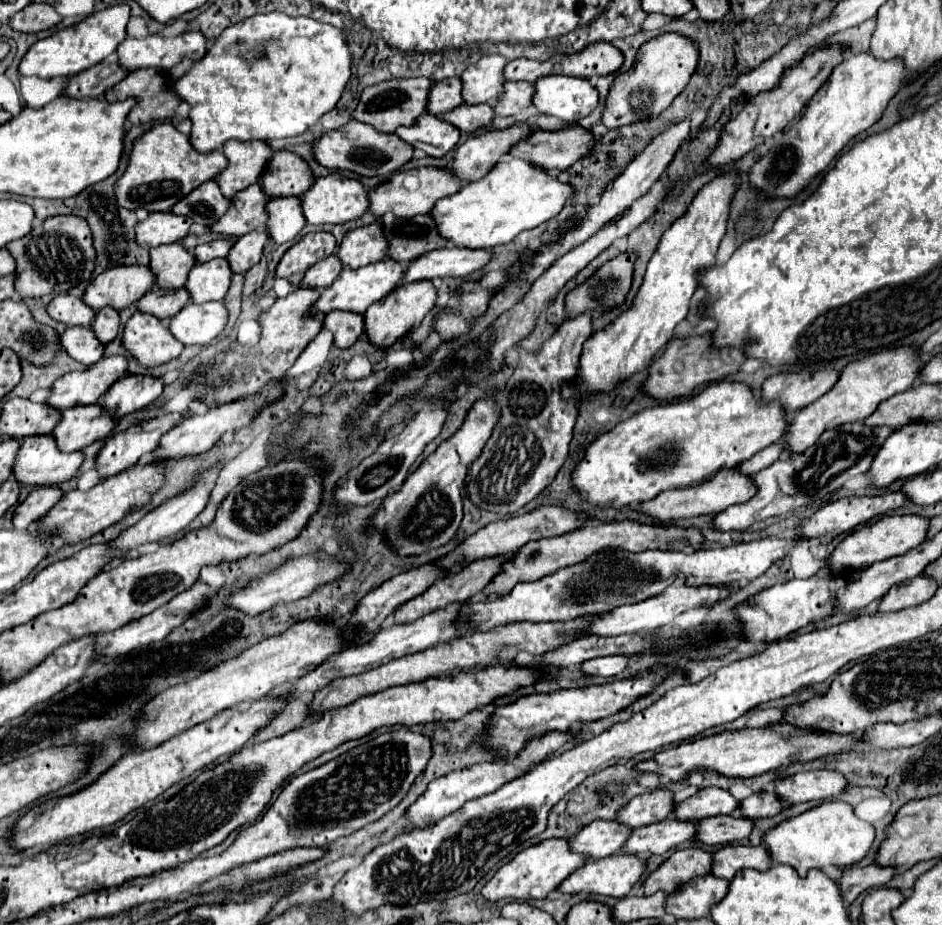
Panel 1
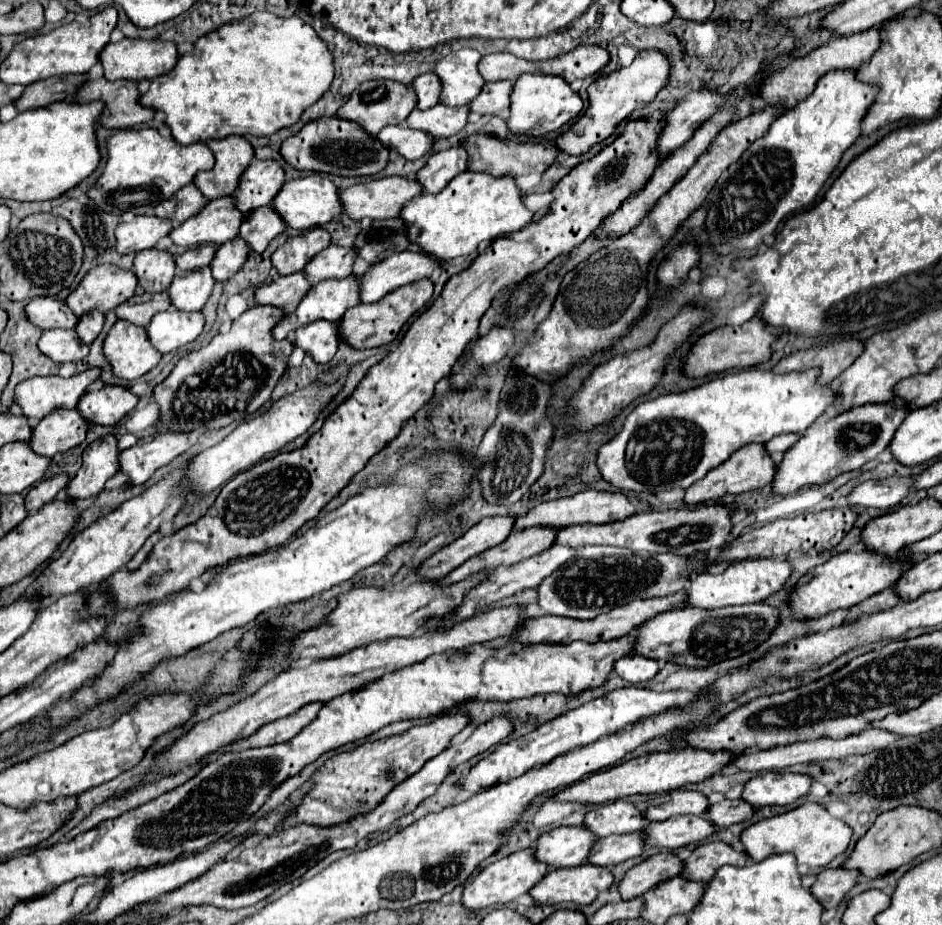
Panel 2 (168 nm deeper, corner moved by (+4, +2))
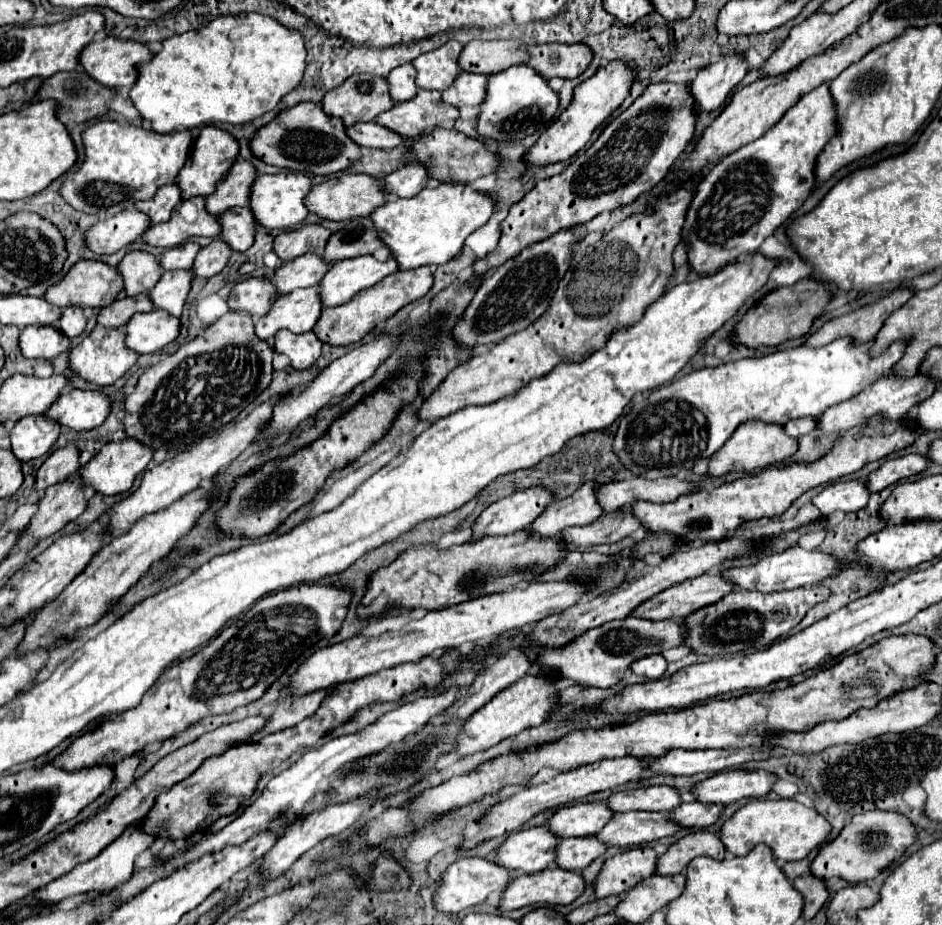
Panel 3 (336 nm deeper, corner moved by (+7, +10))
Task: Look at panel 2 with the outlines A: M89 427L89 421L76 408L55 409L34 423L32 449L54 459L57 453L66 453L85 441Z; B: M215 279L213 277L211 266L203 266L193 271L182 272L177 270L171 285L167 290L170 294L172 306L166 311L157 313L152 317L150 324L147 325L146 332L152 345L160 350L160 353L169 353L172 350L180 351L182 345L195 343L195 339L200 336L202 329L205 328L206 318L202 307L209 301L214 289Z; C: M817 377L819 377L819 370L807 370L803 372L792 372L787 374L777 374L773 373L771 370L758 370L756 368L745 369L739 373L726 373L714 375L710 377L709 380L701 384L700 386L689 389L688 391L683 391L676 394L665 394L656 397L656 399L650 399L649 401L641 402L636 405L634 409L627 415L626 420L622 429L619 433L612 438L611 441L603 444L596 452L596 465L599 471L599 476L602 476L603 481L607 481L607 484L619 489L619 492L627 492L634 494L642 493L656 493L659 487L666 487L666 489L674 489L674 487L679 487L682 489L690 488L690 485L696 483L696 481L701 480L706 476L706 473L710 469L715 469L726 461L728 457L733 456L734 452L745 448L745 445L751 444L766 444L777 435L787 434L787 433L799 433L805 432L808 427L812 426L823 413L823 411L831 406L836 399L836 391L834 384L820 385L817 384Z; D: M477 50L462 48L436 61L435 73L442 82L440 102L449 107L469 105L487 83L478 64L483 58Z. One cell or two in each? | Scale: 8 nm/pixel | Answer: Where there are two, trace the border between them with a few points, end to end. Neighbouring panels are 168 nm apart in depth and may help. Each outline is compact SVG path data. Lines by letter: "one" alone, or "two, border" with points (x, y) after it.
A: one
B: two, border (173, 305), (181, 310), (201, 310)
C: one
D: one

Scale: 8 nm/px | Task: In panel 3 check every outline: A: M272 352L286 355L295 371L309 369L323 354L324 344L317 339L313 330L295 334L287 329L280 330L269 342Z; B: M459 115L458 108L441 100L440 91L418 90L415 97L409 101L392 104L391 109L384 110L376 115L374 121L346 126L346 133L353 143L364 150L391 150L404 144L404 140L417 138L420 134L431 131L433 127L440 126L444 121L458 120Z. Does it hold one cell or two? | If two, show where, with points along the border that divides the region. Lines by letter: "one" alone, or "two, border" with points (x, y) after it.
A: one
B: two, border (373, 122), (388, 128), (403, 140)

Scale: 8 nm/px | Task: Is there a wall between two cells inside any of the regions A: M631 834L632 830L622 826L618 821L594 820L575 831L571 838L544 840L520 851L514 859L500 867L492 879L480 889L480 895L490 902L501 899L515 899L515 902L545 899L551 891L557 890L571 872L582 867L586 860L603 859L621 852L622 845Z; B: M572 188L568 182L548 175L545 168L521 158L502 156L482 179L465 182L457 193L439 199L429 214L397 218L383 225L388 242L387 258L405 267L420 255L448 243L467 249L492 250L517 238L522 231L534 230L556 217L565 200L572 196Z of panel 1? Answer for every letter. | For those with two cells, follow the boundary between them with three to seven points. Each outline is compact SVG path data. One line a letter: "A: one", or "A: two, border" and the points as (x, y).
A: two, border (569, 838), (569, 848), (578, 854), (582, 854), (587, 859)
B: two, border (429, 213), (435, 224), (435, 230), (448, 242)

